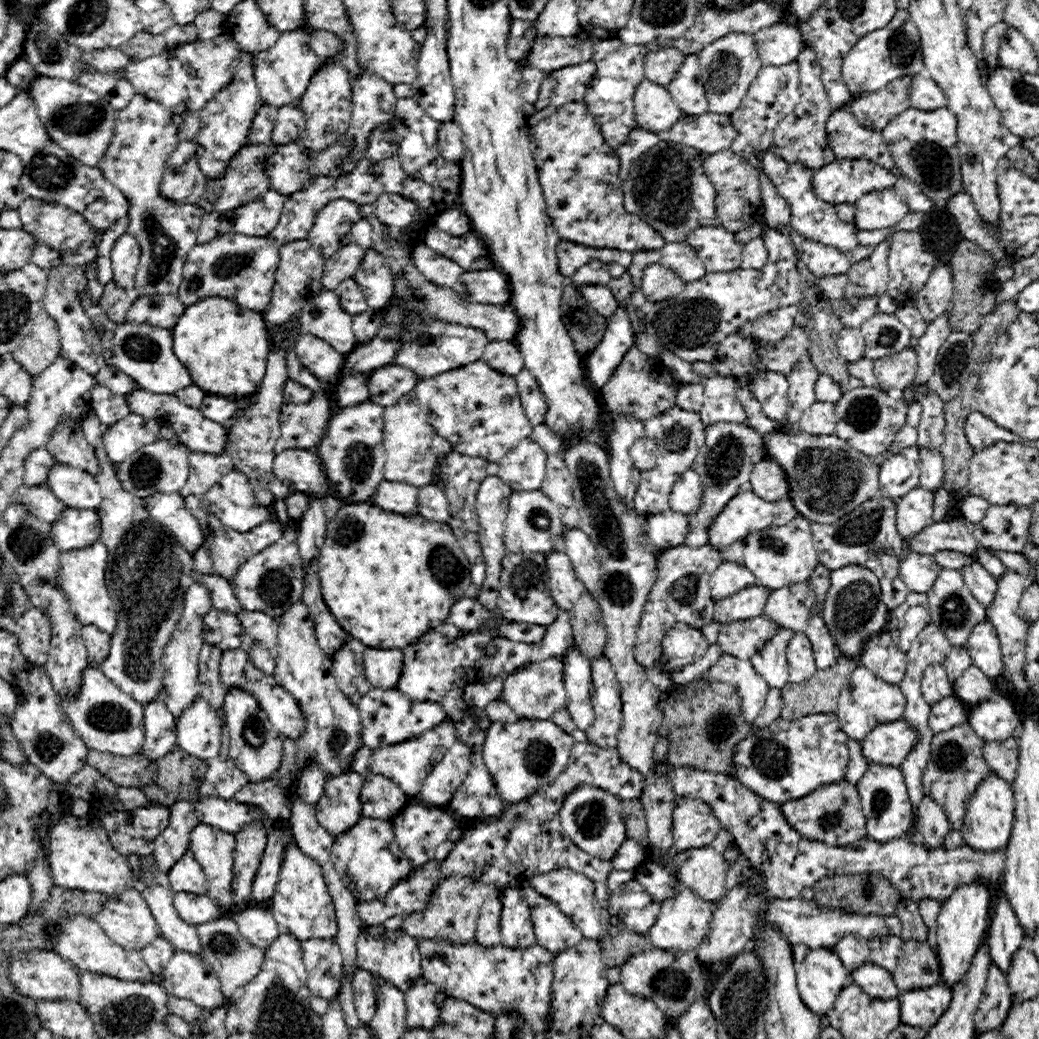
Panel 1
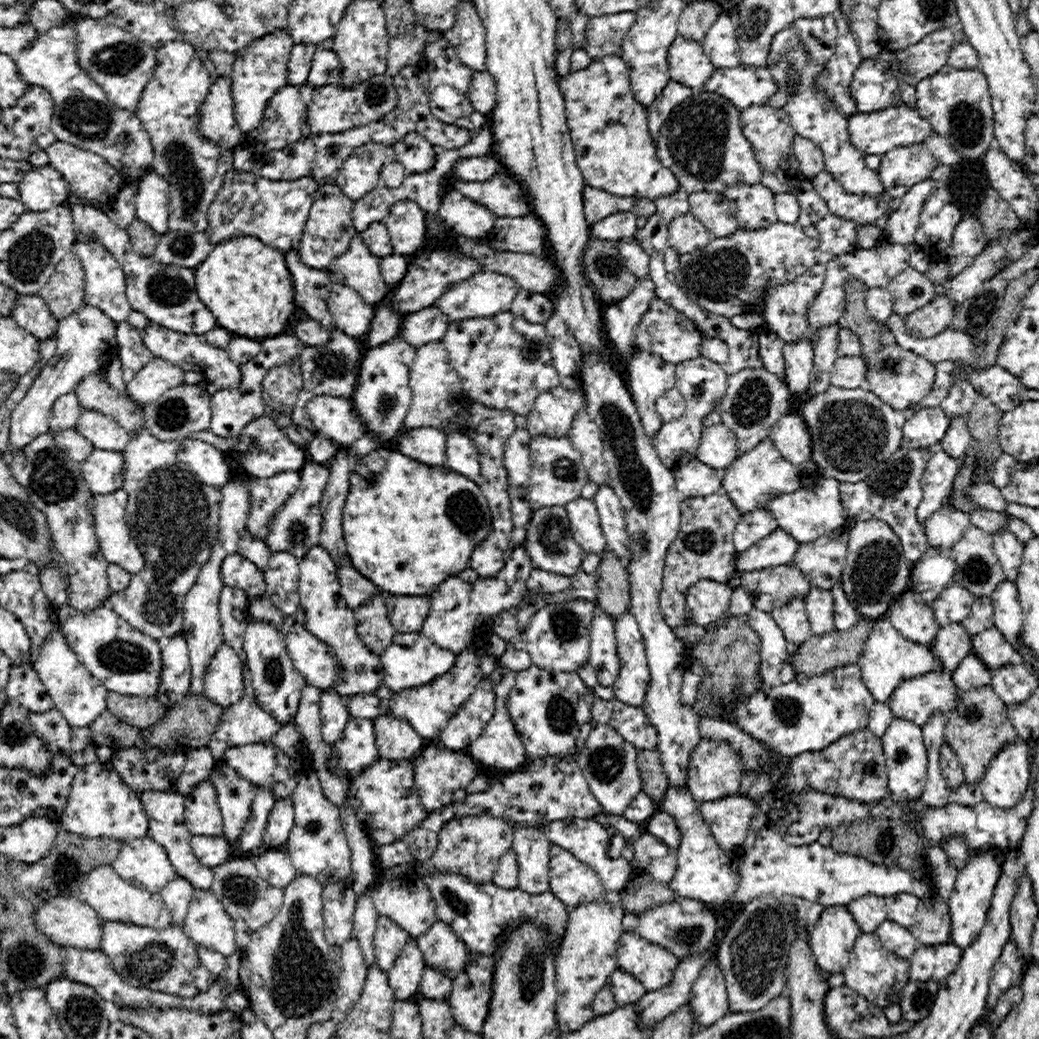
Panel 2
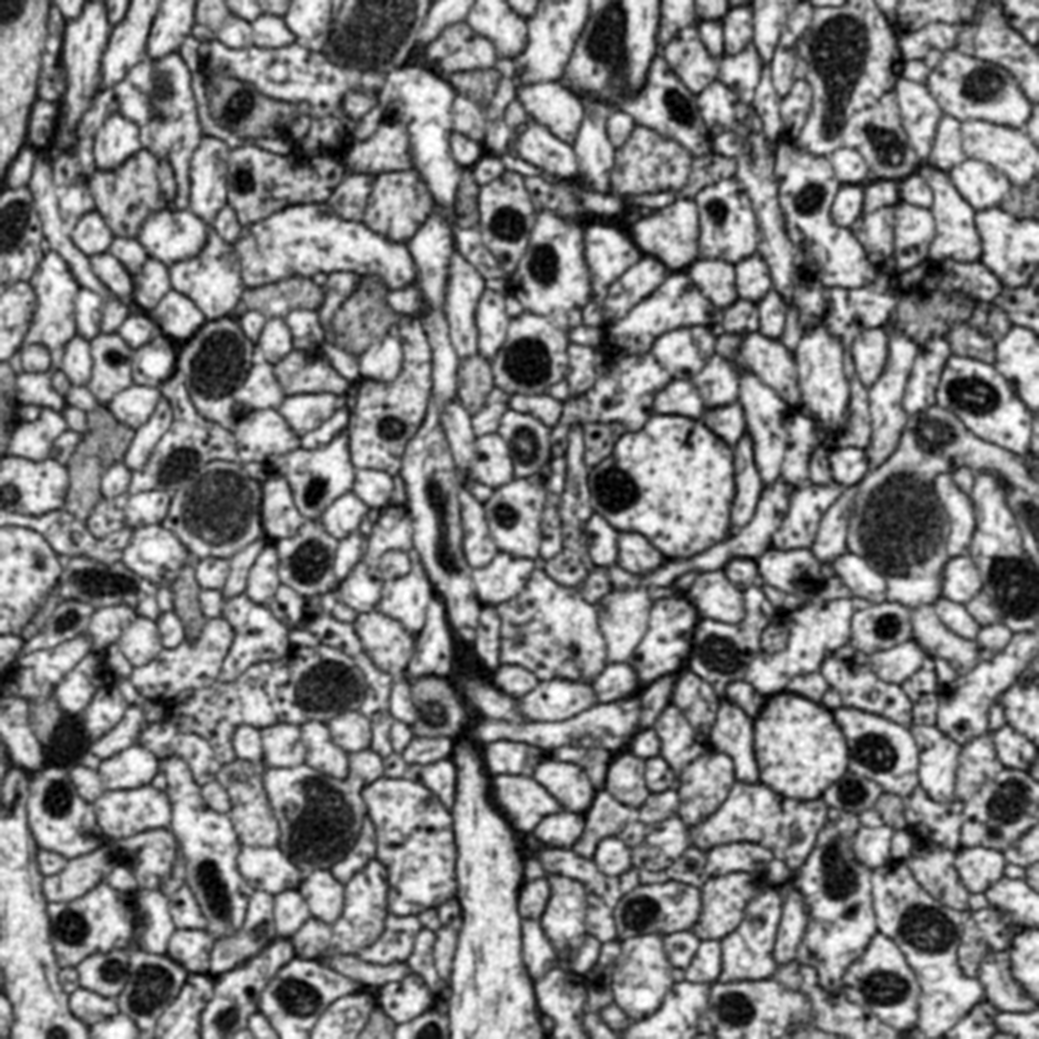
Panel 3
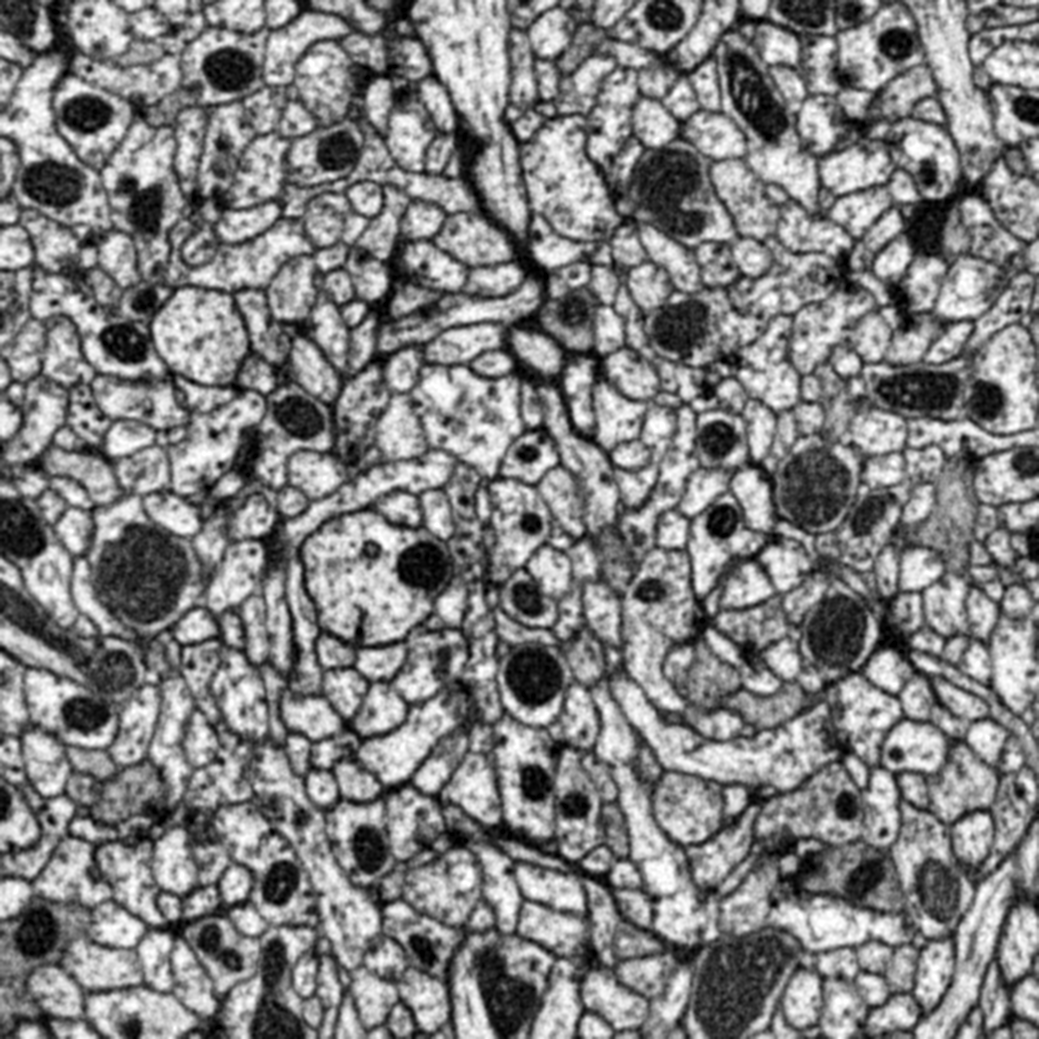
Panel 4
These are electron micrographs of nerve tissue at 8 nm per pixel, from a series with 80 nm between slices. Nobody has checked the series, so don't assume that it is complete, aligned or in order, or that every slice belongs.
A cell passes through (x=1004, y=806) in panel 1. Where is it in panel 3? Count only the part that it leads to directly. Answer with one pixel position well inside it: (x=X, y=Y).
(x=117, y=139)

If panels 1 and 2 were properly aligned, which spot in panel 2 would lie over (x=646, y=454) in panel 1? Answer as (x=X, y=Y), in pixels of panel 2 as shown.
(x=675, y=405)

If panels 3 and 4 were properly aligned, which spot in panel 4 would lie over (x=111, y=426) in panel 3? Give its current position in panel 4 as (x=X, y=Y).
(x=938, y=547)

